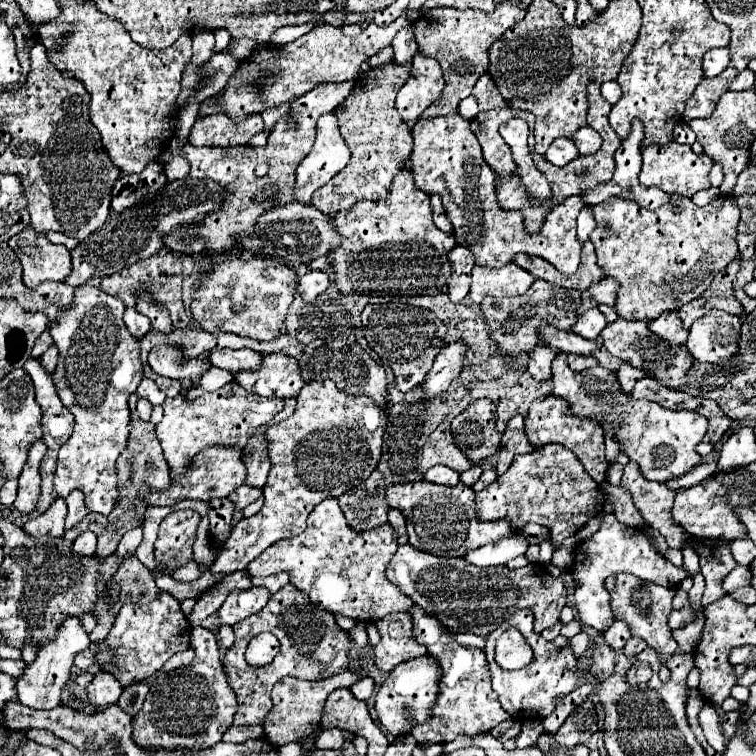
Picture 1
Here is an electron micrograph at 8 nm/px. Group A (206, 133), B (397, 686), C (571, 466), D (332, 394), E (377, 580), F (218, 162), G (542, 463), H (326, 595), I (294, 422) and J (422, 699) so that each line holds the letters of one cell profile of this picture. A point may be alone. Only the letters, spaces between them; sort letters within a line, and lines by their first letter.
A
B J
C G
D I
E H
F

